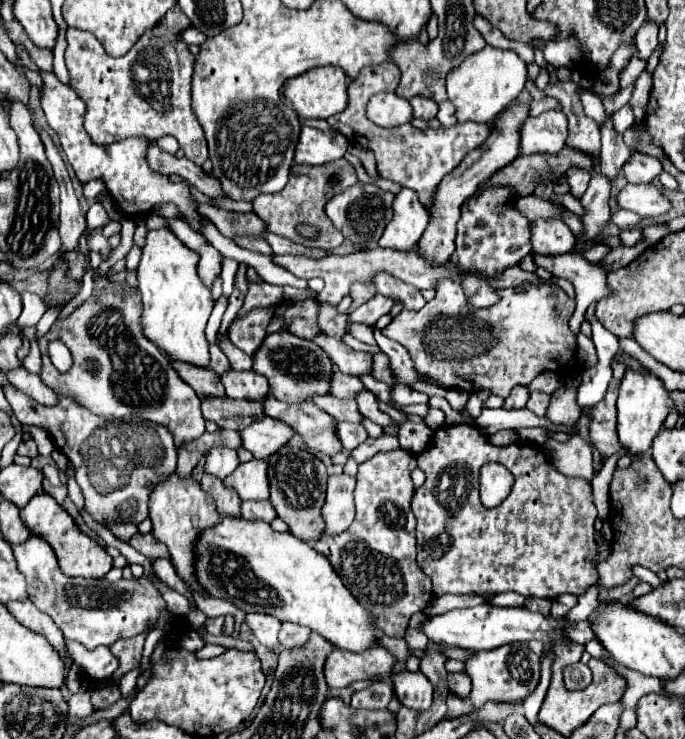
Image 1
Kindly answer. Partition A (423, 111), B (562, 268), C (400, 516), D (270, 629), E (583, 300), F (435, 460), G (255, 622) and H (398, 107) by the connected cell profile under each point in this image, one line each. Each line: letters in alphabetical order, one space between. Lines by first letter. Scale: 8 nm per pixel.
A
B E
C
D G
F
H

